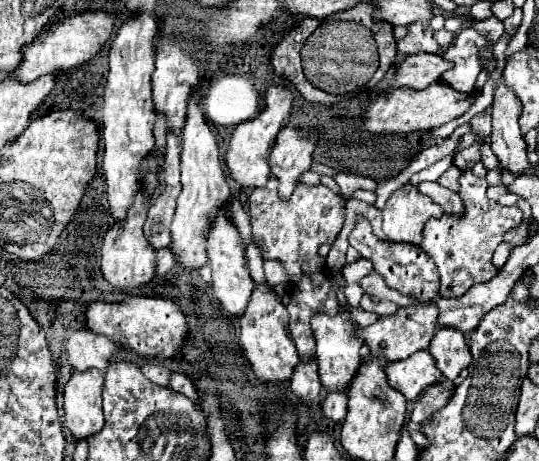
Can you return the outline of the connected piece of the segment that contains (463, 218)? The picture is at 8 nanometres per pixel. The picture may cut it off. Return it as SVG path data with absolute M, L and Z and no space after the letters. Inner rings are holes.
M465 170L459 178L459 196L463 200L465 212L461 216L443 214L439 220L429 220L423 228L423 250L431 254L440 276L441 296L457 298L465 294L469 288L487 282L497 276L497 268L491 262L495 248L501 244L503 234L523 220L523 212L516 206L501 206L485 196L487 180L477 178L471 170ZM469 196L477 196L469 202ZM469 254L479 262L469 262Z

